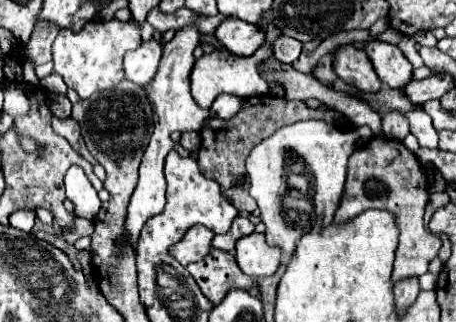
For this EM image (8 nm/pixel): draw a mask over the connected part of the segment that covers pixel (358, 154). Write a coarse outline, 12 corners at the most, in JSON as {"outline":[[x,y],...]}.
{"outline":[[372,138],[348,160],[334,222],[388,210],[400,230],[392,282],[440,250],[424,228],[428,184],[402,142]]}

